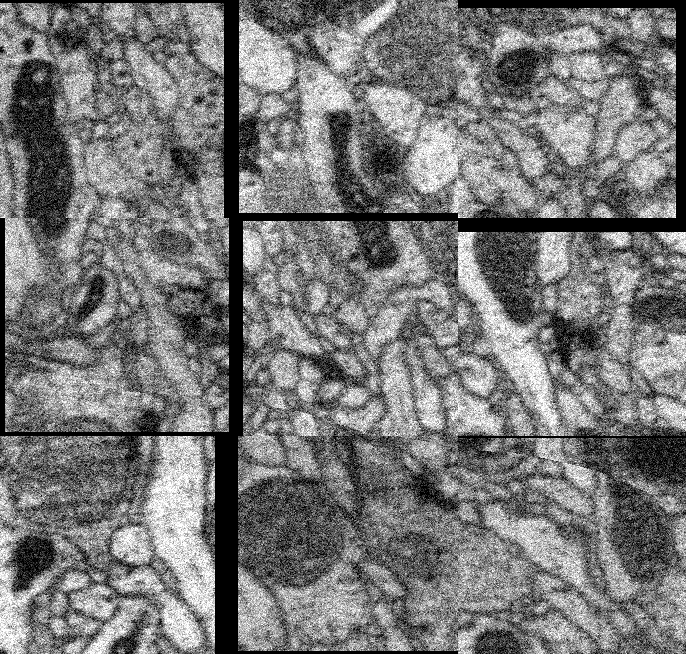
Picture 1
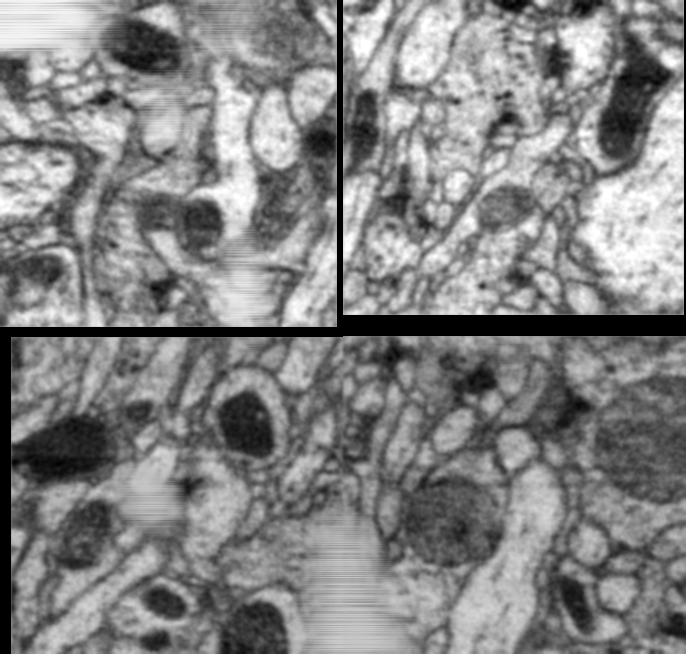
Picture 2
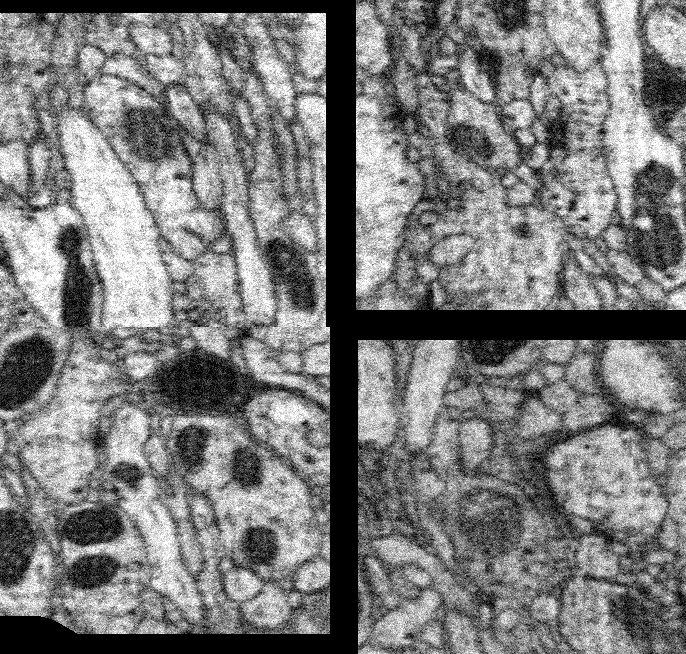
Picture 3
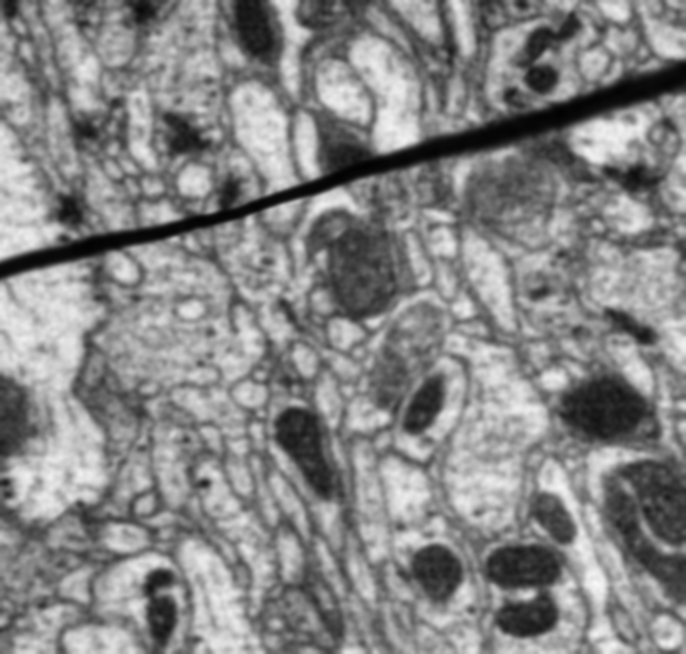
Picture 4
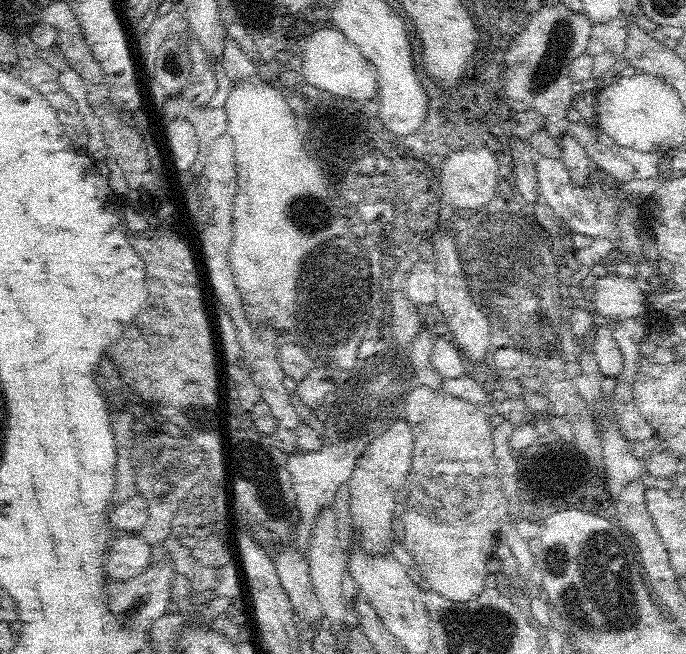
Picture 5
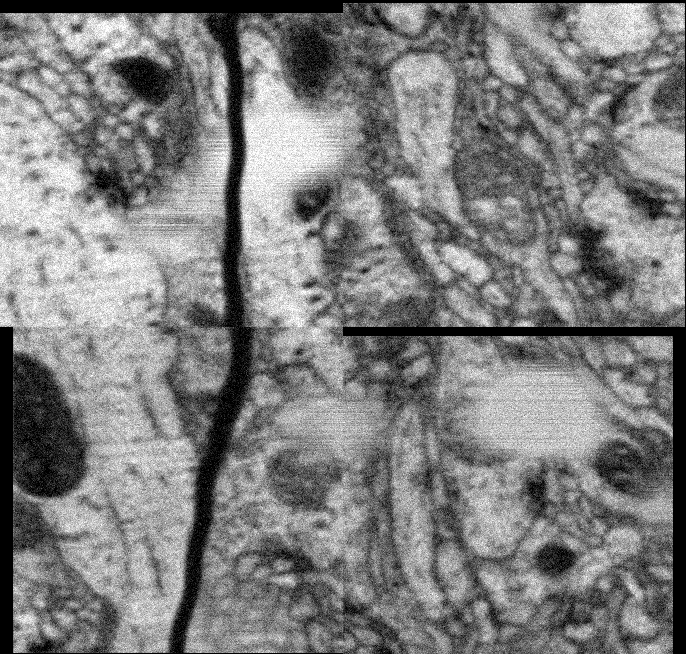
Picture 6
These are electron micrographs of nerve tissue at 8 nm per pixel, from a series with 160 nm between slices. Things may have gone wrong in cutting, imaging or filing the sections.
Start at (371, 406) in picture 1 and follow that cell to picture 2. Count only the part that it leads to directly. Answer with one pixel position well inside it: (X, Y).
(369, 399)

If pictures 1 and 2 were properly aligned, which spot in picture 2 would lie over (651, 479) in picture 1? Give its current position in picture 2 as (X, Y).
(59, 480)

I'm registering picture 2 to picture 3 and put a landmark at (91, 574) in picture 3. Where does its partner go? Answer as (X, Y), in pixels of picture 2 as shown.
(159, 646)

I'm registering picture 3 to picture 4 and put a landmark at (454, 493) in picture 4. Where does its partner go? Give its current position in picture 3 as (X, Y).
(27, 460)

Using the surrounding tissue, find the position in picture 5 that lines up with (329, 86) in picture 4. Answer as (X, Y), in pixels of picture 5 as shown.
(336, 71)

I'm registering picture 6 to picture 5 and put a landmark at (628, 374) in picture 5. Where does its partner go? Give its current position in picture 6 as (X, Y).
(617, 275)

